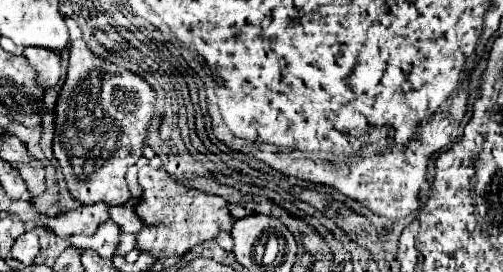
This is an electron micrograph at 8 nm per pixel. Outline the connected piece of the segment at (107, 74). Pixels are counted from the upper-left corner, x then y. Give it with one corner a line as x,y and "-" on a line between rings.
82,38
70,42
68,76
56,102
54,154
62,168
68,190
76,200
80,200
82,204
106,202
110,206
122,206
130,198
124,174
126,168
136,164
136,160
142,156
144,132
154,112
154,102
156,102
156,92
142,78
116,64
98,58
96,54
90,52
90,48
84,44

